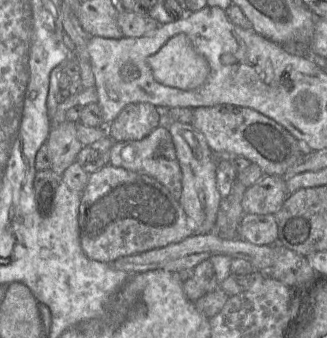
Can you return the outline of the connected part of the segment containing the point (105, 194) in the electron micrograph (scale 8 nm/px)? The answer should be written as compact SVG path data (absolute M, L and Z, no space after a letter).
M110 164L89 175L78 216L85 255L103 263L180 242L194 234L179 201L155 178Z

